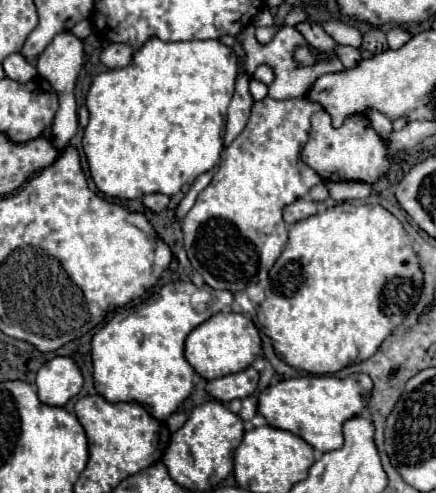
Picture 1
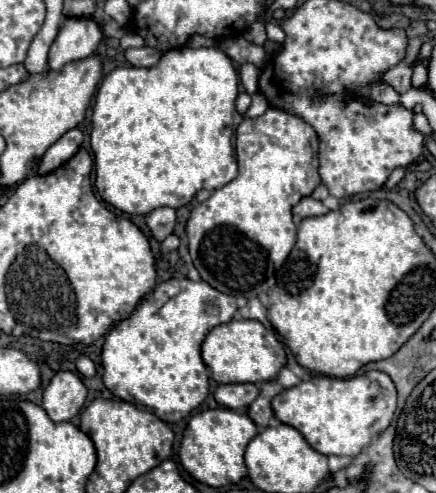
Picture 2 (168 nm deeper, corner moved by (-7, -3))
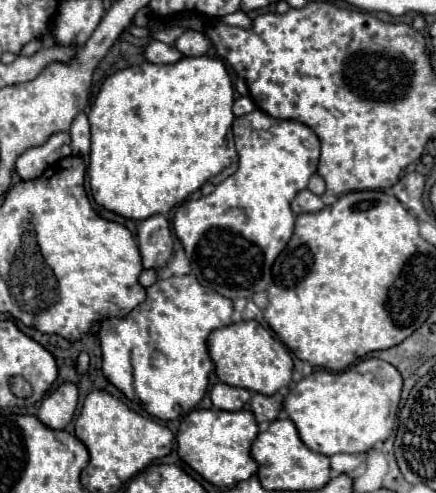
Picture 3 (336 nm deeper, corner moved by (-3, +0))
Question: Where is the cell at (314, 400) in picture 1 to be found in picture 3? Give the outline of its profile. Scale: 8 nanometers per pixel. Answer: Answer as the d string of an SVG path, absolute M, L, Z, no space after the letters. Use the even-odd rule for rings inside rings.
M368 357L340 373L318 369L304 377L292 385L284 409L308 449L328 457L336 453L366 453L390 437L396 423L402 383L394 365Z

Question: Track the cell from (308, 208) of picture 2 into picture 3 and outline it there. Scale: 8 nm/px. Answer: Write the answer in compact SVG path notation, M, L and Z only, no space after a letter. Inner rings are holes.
M308 189L300 191L300 193L294 197L294 201L292 201L292 211L294 211L296 215L308 213L308 211L320 211L322 207L324 207L322 199L320 199L318 195L314 195L312 191L308 191Z

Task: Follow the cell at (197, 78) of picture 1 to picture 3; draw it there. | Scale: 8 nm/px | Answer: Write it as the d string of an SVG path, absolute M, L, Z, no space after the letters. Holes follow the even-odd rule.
M184 57L174 65L154 65L154 63L142 63L142 65L134 65L134 67L126 67L114 75L110 75L104 83L102 89L94 101L94 105L88 111L88 121L92 127L92 149L90 149L90 165L88 165L88 177L90 177L90 191L94 201L120 215L126 219L148 219L152 215L166 215L172 207L180 205L188 195L192 195L194 191L198 191L204 183L222 183L226 177L230 177L236 171L236 155L234 155L234 147L226 147L226 137L230 133L234 121L234 113L232 107L234 103L233 84L224 67L224 63L218 57Z

